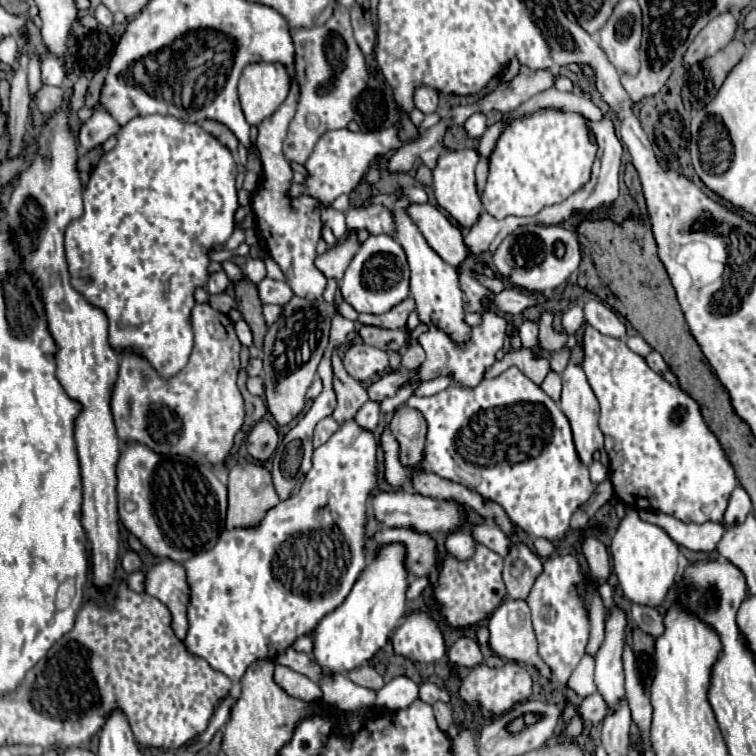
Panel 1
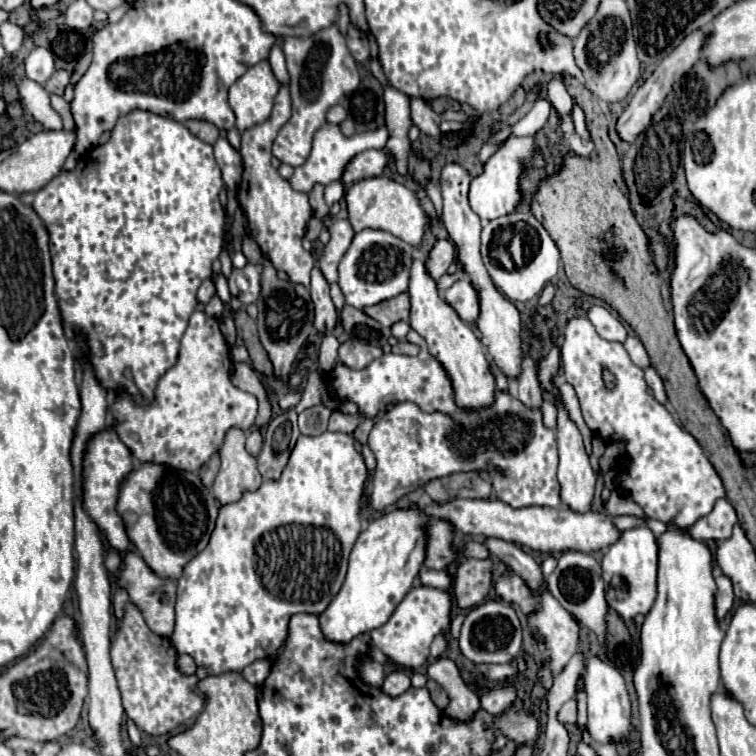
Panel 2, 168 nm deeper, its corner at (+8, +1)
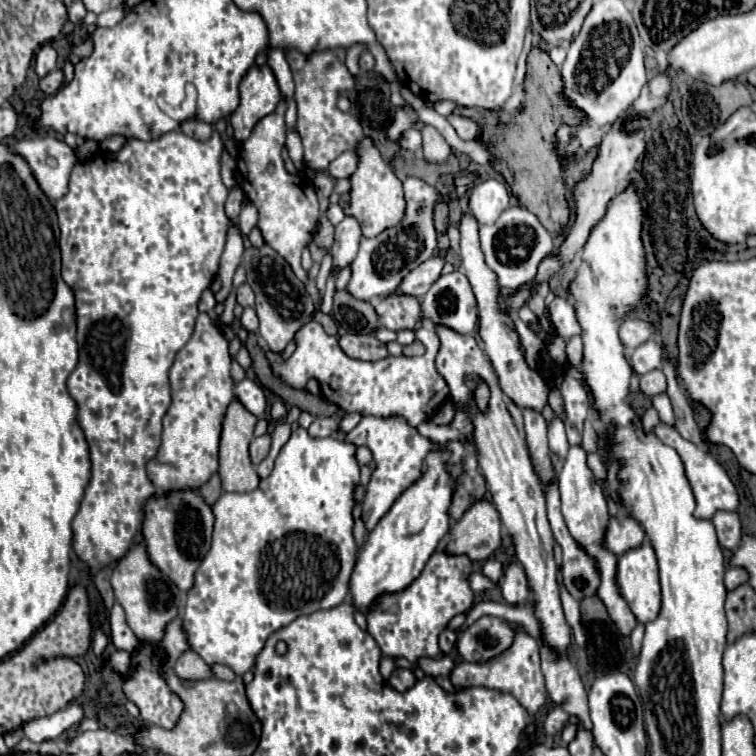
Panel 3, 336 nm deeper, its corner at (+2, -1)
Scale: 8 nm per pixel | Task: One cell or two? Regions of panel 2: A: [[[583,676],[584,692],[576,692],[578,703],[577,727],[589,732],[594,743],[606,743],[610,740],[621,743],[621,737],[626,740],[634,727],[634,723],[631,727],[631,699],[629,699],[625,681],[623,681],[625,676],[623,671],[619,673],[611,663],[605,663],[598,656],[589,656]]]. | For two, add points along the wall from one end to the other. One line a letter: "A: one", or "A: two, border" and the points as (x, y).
A: two, border (585, 691), (587, 705), (585, 728)

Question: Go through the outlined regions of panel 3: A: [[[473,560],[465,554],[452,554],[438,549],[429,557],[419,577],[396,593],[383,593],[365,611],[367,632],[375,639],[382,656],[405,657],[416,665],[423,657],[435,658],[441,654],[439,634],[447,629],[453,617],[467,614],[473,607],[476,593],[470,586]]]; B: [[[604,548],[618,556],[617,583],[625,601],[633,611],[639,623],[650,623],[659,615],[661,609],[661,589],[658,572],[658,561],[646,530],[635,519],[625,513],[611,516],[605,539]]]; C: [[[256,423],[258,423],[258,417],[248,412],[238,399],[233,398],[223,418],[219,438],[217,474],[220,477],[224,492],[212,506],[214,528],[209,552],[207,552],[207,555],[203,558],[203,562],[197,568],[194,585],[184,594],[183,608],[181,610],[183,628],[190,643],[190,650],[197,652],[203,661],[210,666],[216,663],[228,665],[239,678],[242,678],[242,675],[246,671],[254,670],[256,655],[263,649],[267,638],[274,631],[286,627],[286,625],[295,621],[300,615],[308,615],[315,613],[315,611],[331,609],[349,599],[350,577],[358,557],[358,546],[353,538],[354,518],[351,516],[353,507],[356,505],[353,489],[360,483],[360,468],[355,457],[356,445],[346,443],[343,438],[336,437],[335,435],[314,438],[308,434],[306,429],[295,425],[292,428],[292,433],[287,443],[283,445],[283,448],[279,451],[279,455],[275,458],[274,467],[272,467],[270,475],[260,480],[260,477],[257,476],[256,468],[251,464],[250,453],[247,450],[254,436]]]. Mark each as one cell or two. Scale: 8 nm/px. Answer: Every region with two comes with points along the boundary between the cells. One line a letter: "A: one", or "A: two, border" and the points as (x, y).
A: one
B: two, border (646, 538), (638, 546), (629, 548), (618, 556)
C: two, border (260, 480), (259, 484), (252, 490), (224, 492)

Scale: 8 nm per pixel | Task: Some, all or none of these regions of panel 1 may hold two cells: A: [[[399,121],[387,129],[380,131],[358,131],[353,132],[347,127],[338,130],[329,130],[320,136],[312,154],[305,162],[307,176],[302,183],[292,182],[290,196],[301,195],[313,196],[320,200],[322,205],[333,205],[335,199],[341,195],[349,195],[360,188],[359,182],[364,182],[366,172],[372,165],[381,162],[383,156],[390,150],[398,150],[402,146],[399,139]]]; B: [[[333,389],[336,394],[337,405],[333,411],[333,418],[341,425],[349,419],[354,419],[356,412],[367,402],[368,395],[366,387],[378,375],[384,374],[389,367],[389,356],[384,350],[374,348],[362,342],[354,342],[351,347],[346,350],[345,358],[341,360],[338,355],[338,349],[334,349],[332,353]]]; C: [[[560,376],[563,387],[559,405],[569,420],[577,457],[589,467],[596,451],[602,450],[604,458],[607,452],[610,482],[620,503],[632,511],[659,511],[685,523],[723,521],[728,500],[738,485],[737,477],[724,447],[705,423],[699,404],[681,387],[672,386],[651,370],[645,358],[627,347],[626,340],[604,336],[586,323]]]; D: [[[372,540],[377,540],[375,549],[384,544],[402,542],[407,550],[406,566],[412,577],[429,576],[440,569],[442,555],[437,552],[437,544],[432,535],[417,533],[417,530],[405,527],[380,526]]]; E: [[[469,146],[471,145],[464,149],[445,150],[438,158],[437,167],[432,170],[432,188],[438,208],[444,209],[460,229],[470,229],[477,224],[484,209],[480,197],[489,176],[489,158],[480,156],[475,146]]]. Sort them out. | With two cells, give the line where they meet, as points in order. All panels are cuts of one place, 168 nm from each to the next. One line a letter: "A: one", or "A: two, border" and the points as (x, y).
A: one
B: two, border (342, 360), (344, 369), (364, 385)
C: two, border (580, 335), (582, 359), (579, 365), (599, 406), (597, 422), (603, 435), (602, 450)
D: one
E: two, border (480, 156), (474, 169), (474, 185), (480, 196)

